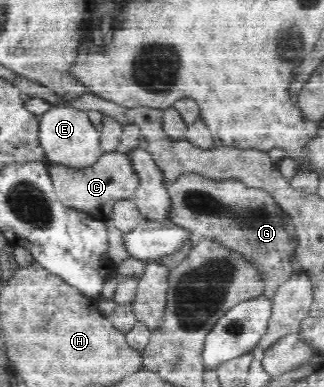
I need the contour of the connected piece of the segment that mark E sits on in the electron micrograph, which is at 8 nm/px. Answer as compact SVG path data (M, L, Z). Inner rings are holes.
M52 106L46 114L41 116L39 140L45 148L45 160L53 164L63 164L84 168L99 161L104 153L101 145L100 131L91 123L86 111L73 107Z

